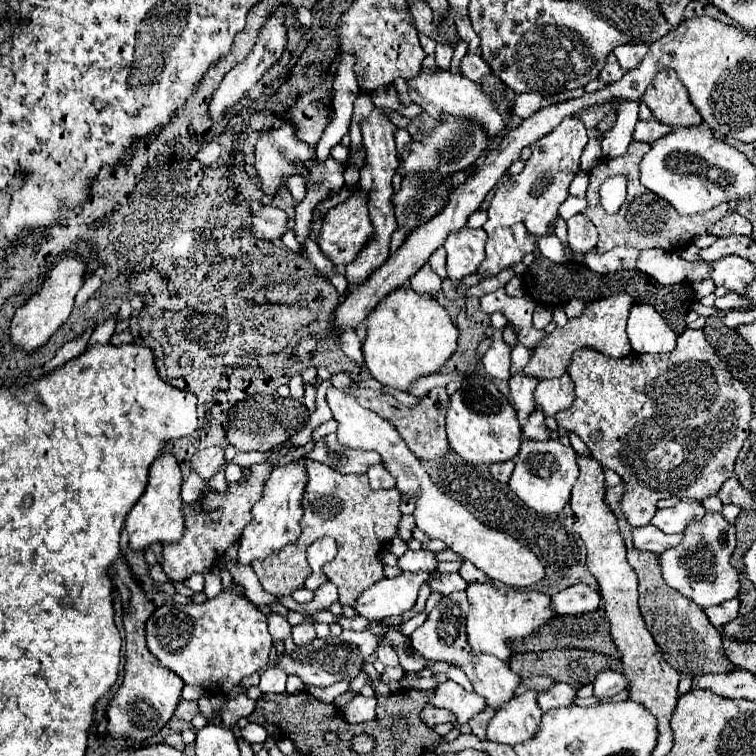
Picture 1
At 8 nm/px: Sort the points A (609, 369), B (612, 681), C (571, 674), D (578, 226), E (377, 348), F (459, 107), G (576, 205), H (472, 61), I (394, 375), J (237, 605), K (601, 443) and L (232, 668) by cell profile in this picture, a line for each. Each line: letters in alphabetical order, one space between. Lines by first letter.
A K
B
C
D
E I
F
G
H
J L

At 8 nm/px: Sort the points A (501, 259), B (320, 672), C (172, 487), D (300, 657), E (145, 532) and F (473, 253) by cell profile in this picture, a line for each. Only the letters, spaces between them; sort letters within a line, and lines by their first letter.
A
B D
C E
F

